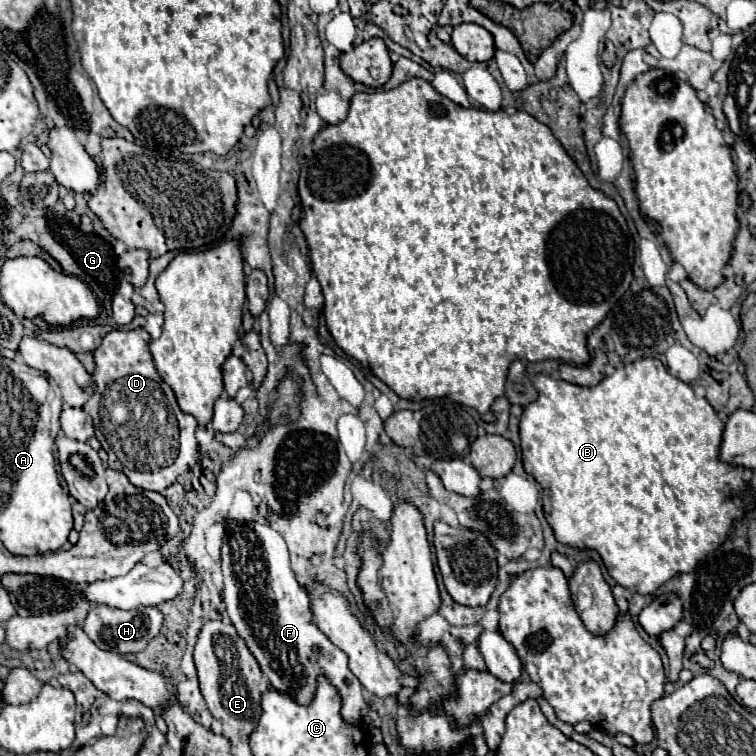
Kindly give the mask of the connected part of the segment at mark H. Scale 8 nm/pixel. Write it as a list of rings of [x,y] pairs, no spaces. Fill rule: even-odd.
[[[95,605],[83,625],[87,637],[103,651],[115,651],[119,655],[141,653],[151,639],[155,639],[163,625],[163,613],[157,607],[137,607],[131,611],[121,611],[109,605]],[[105,627],[105,629],[103,629]]]

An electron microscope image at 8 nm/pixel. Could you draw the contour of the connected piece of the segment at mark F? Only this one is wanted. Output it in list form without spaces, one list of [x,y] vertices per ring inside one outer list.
[[[231,523],[223,535],[221,567],[225,577],[223,599],[227,615],[259,661],[269,685],[291,693],[295,701],[311,701],[315,677],[323,673],[339,693],[343,693],[343,719],[361,721],[369,711],[363,687],[347,667],[347,655],[313,625],[309,597],[289,567],[289,553],[283,537],[261,523],[251,523],[249,537],[249,523]]]

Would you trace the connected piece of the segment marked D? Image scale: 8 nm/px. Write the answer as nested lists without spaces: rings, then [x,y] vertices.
[[[143,327],[131,329],[131,331],[111,331],[105,335],[95,355],[95,371],[91,375],[95,391],[85,403],[85,411],[93,417],[95,435],[101,441],[103,449],[109,455],[107,465],[115,471],[121,471],[127,475],[127,479],[141,489],[151,491],[163,491],[171,483],[177,481],[179,475],[187,473],[199,457],[197,451],[197,421],[193,415],[183,413],[175,401],[173,389],[159,377],[153,357],[149,353],[149,333]]]

